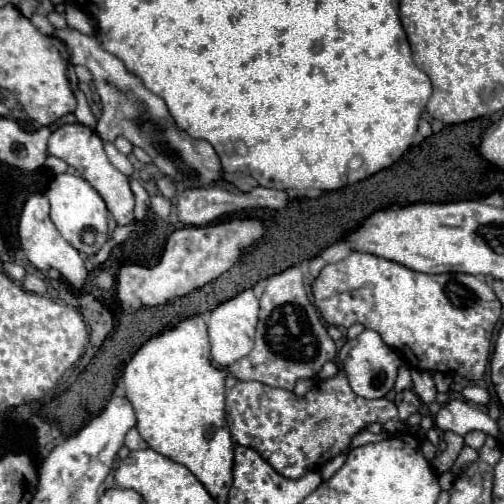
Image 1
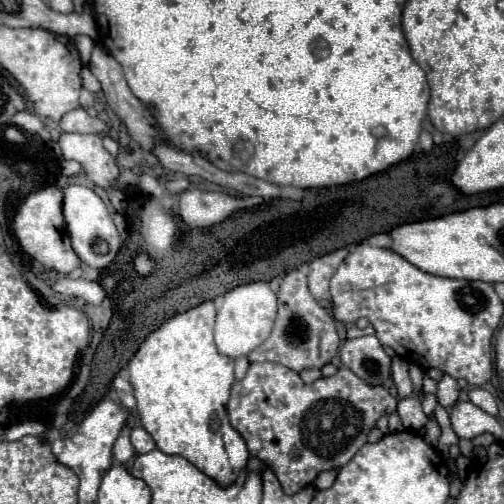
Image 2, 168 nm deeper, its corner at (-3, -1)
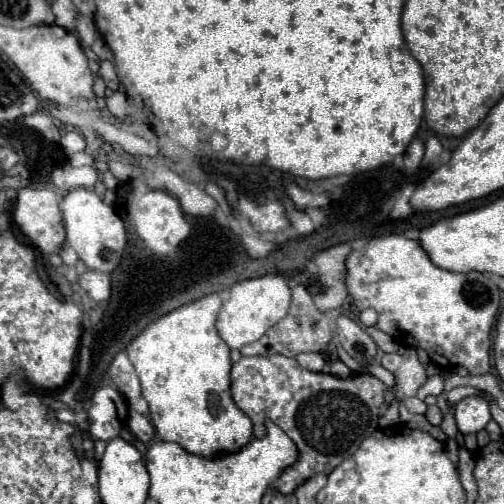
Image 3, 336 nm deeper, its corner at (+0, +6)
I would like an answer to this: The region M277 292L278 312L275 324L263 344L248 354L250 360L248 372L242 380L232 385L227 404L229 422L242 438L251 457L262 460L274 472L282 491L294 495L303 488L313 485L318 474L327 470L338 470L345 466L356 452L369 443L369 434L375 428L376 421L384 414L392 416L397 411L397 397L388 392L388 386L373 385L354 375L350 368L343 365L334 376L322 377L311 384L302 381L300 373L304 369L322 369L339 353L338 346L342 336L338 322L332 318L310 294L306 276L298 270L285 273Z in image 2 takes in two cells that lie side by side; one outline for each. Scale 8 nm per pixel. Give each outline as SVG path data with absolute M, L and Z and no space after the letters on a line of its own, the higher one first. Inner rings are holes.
M291 270L285 273L281 279L281 284L277 292L278 312L275 324L263 344L252 350L248 354L247 360L255 362L275 362L287 366L294 372L301 372L304 369L322 369L324 364L329 364L339 353L338 346L342 336L338 322L334 324L335 317L332 318L310 294L306 276L298 270Z
M255 362L249 366L246 376L232 385L227 404L229 422L246 441L251 457L262 460L274 472L286 495L310 487L324 471L345 466L362 446L369 443L369 434L376 421L384 414L392 416L397 411L397 397L388 392L388 386L370 384L343 365L334 376L319 378L311 384L305 384L299 372L282 364Z

